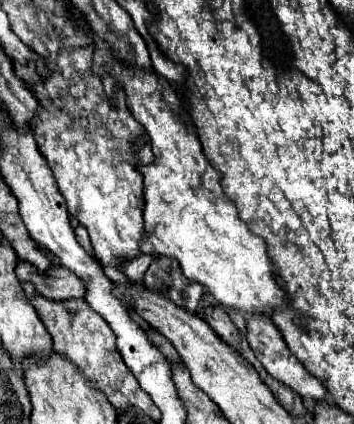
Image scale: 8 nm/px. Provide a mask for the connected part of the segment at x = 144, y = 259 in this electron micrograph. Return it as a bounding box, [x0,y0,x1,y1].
[120,254,157,282]

